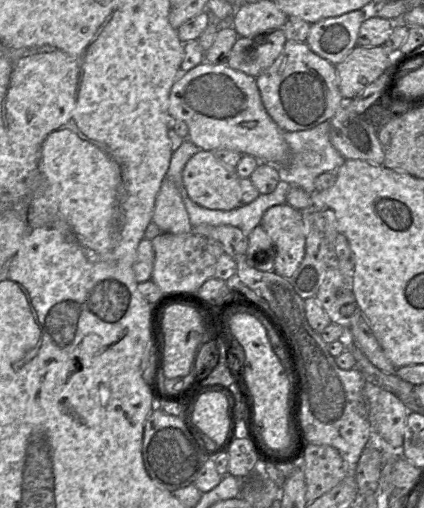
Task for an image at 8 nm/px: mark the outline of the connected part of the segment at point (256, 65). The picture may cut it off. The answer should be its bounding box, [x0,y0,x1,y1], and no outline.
[227,28,286,78]

